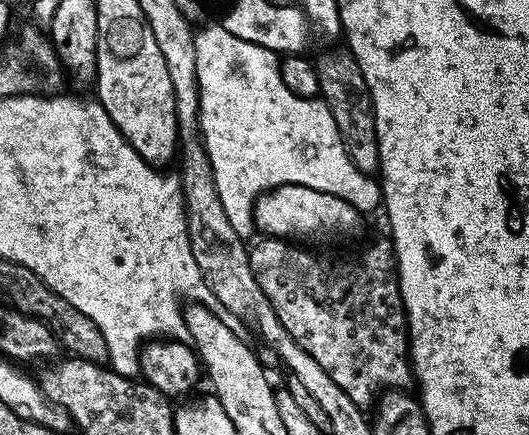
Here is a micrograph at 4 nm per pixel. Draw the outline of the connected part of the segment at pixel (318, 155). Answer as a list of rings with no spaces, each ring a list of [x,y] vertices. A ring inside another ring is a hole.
[[[224,23],[209,24],[195,35],[197,85],[201,91],[201,137],[213,171],[213,181],[219,190],[219,202],[235,226],[235,234],[249,238],[255,232],[253,206],[264,192],[272,188],[298,184],[323,190],[343,198],[355,210],[368,214],[382,207],[380,183],[351,160],[339,138],[339,126],[331,118],[331,110],[320,98],[308,100],[287,90],[281,77],[281,60],[278,53],[267,50],[255,42],[243,42],[225,28]]]

